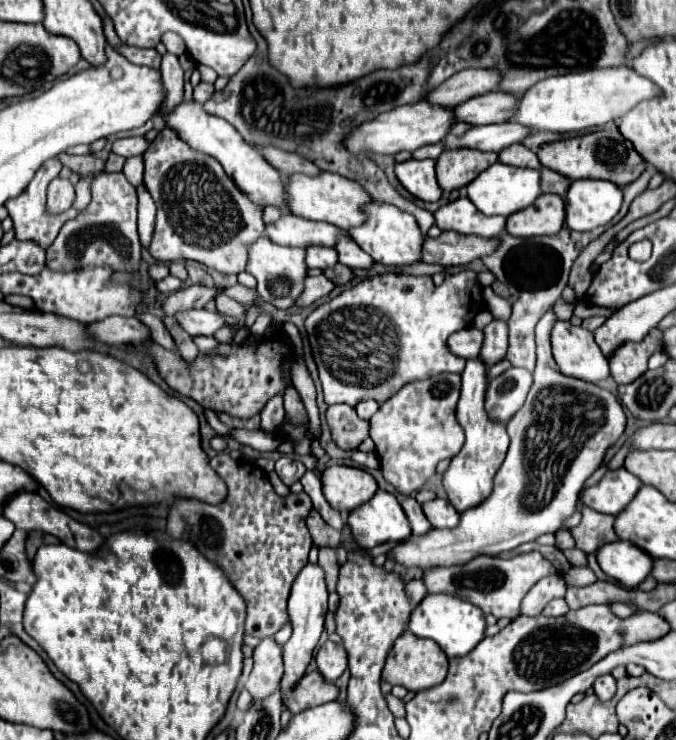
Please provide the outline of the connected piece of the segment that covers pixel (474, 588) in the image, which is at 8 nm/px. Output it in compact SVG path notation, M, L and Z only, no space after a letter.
M538 550L518 554L514 558L502 560L492 556L478 556L472 558L464 566L436 566L428 568L424 572L424 584L430 594L442 592L450 596L458 596L462 600L468 600L470 604L478 606L482 612L492 614L494 618L510 618L514 620L520 610L522 598L528 594L528 590L542 578L554 576L558 570L550 560L546 560Z

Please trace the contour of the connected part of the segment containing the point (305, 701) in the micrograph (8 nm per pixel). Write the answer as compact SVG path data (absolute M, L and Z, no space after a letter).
M312 670L310 674L306 674L294 692L290 692L284 698L284 704L290 708L292 714L304 712L308 708L314 708L318 704L326 704L330 700L338 698L338 688L330 682L324 680L324 676L318 670Z

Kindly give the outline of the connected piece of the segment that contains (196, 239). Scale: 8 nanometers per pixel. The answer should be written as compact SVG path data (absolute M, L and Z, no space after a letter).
M164 128L144 154L144 186L154 198L158 208L156 230L150 244L150 254L158 260L194 260L222 274L240 274L246 268L248 246L264 232L262 208L254 206L246 194L234 186L234 180L226 176L220 162L212 156L192 150L174 130Z

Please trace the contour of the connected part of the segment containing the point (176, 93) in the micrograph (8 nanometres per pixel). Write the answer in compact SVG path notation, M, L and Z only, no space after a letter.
M166 54L162 58L162 81L166 90L166 102L162 106L162 110L158 112L160 116L172 112L184 98L184 83L182 83L182 68L178 64L178 56Z

